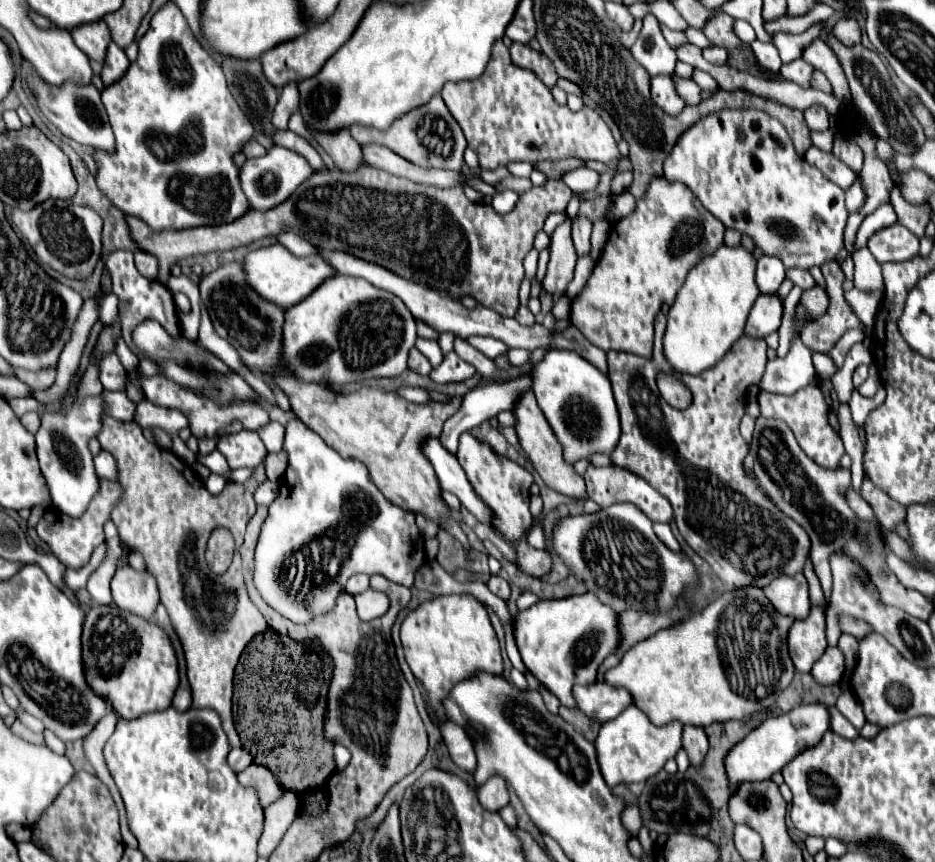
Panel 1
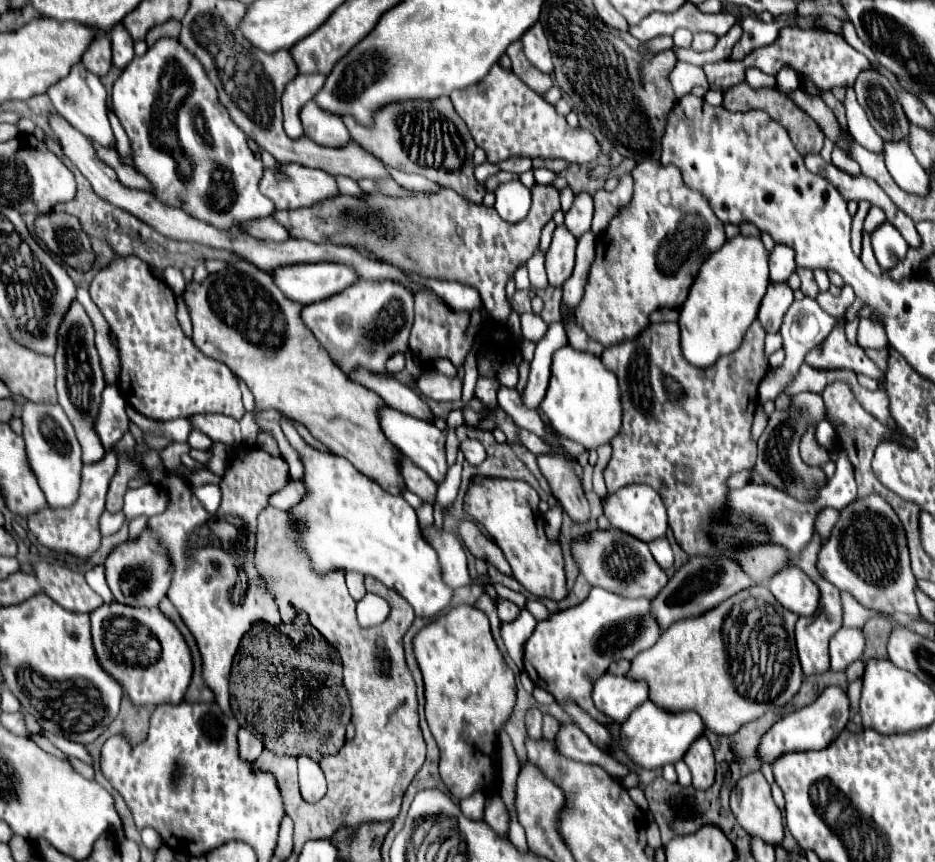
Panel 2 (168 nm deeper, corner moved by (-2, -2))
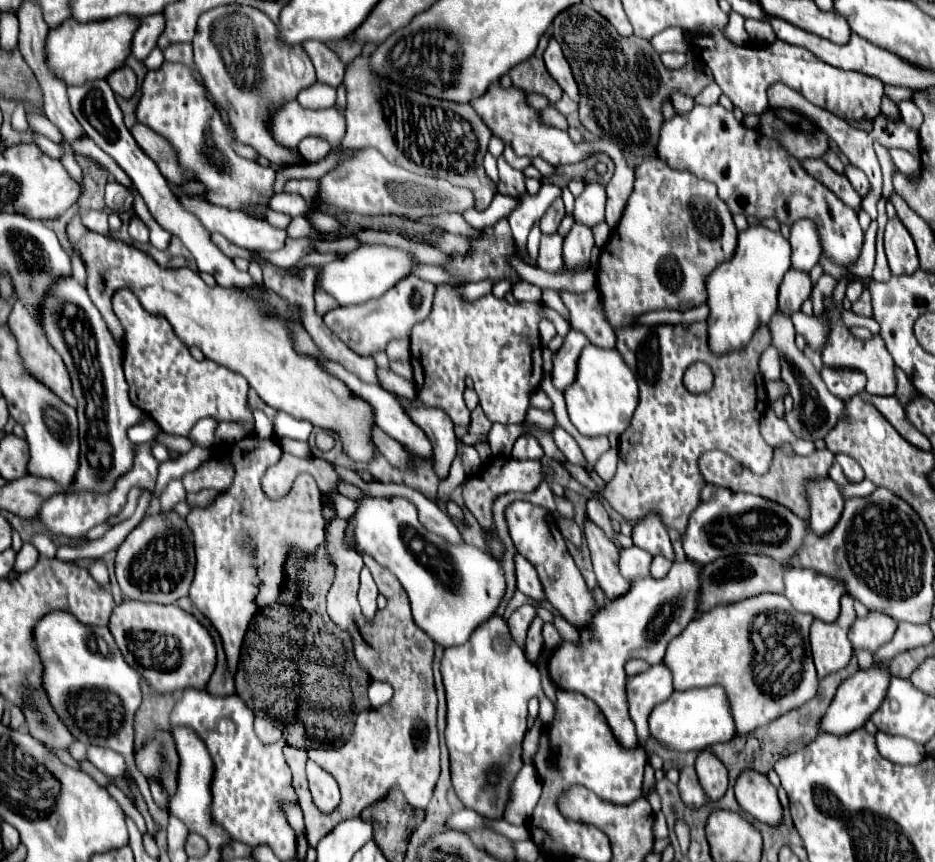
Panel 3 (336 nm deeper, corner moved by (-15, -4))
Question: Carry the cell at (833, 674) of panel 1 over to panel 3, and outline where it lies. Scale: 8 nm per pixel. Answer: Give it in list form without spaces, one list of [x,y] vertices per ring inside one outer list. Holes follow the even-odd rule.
[[[871,611],[867,617],[863,617],[863,619],[859,617],[851,625],[849,641],[855,651],[865,649],[865,651],[875,653],[881,645],[891,641],[895,629],[897,629],[897,623],[891,617],[887,617],[885,613],[879,613],[879,611]]]

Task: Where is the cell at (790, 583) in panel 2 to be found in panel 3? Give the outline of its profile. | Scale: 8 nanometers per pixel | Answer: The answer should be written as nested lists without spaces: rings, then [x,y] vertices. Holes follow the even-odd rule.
[[[793,567],[785,573],[785,597],[791,605],[819,621],[831,623],[839,615],[839,599],[845,587],[835,579],[805,567]]]

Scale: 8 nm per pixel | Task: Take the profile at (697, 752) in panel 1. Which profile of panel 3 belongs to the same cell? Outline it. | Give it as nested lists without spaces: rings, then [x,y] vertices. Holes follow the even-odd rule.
[[[709,749],[701,751],[697,755],[695,769],[697,769],[697,775],[699,775],[699,781],[701,781],[701,787],[703,787],[705,795],[711,801],[721,799],[725,795],[725,791],[727,791],[727,769],[717,759],[717,755],[713,751],[709,751]]]

